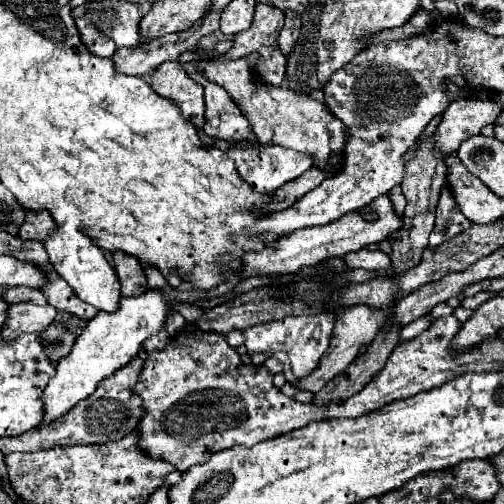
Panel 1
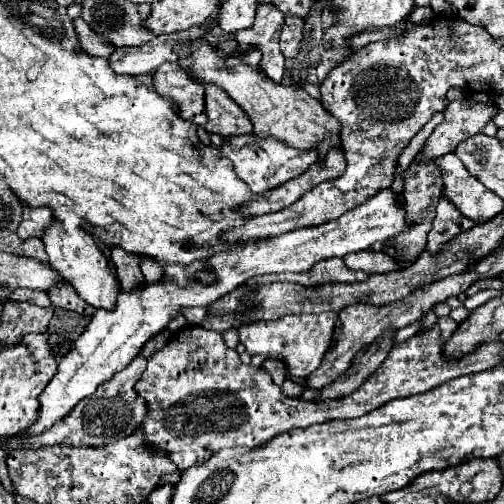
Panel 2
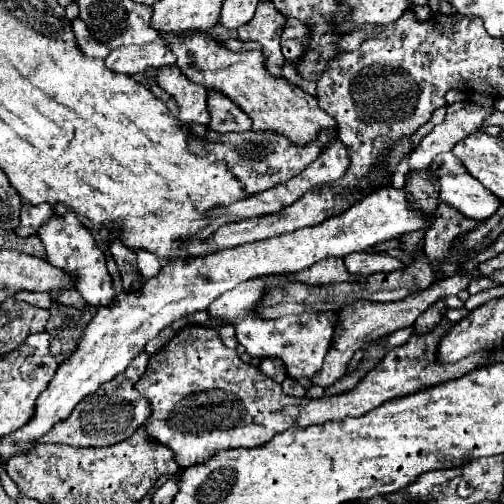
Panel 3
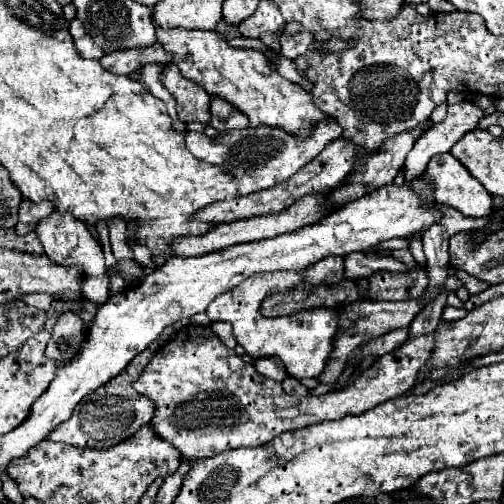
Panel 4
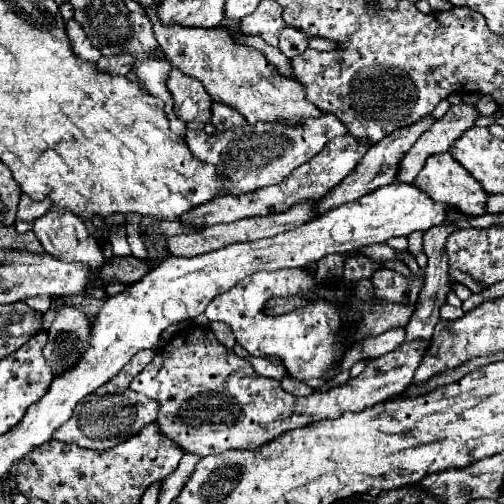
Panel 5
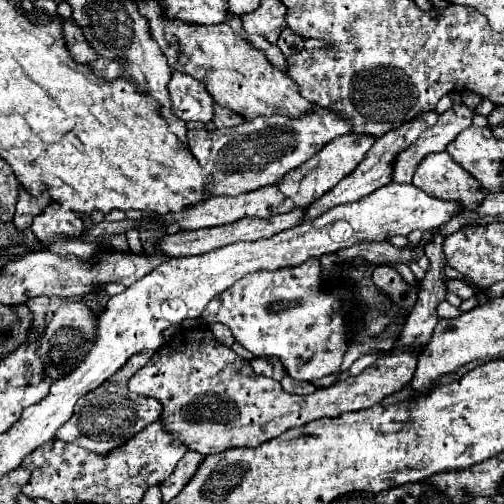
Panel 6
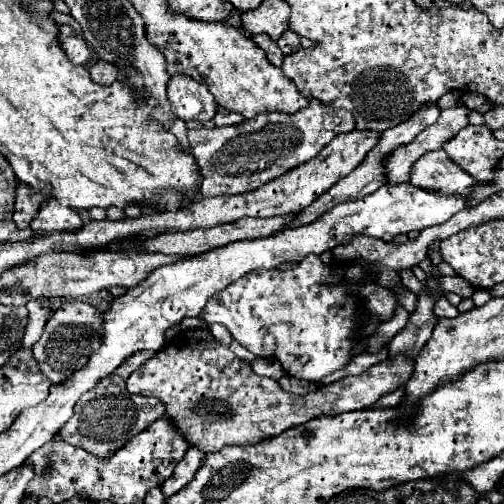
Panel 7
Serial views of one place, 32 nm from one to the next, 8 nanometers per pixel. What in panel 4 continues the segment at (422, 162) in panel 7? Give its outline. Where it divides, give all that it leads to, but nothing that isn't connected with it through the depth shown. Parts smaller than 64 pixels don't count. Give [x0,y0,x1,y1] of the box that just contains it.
[422,152,494,218]

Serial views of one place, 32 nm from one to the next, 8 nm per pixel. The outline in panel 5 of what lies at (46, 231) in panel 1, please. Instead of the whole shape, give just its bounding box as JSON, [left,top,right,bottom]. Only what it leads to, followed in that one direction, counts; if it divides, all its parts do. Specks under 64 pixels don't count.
[16,194,52,234]

